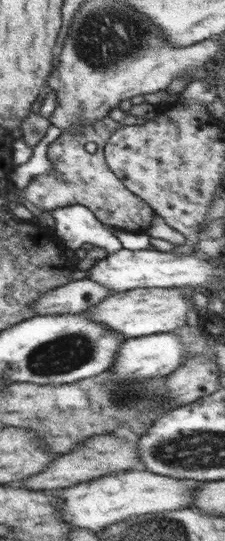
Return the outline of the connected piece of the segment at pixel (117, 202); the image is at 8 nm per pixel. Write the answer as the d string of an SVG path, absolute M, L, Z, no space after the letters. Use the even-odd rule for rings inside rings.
M128 113L121 121L113 120L107 115L95 120L92 124L87 124L87 121L78 121L77 124L73 124L71 130L62 131L61 135L48 147L50 166L62 176L36 176L24 190L16 191L17 198L29 200L42 211L80 204L89 208L102 224L132 233L145 232L156 217L155 210L144 199L124 186L120 178L109 168L103 150L109 138L116 134L120 127L144 124L146 120L142 116Z

